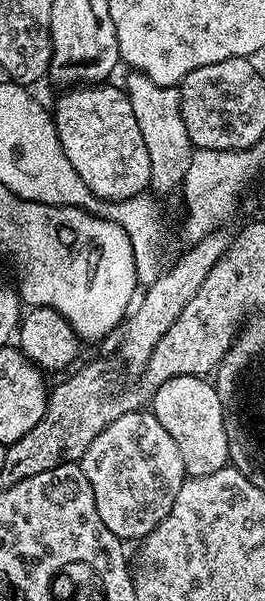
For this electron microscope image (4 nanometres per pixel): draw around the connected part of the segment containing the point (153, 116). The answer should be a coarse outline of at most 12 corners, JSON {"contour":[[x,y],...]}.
{"contour":[[130,73],[153,190],[184,183],[196,150],[179,88]]}

